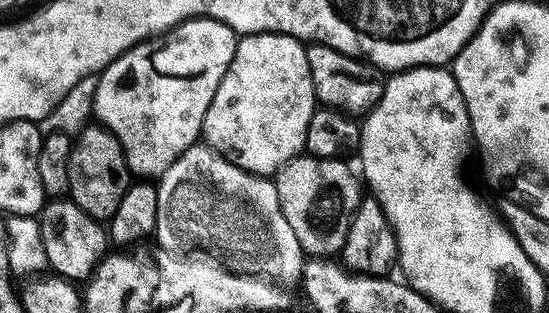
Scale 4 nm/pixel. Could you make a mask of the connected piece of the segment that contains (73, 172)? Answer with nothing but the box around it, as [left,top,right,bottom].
[67,126,131,220]

